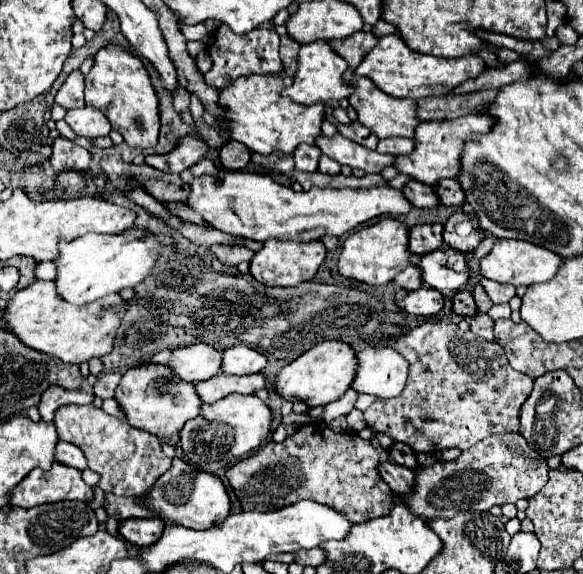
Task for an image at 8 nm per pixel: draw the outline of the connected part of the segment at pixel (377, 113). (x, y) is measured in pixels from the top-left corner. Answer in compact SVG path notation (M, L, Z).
M345 76L347 84L353 86L353 94L349 96L349 104L357 112L357 120L371 128L379 138L391 138L391 136L405 136L413 138L413 130L419 124L415 116L415 102L413 100L397 100L393 96L385 96L385 92L377 90L377 86L369 78L359 78L359 76Z

